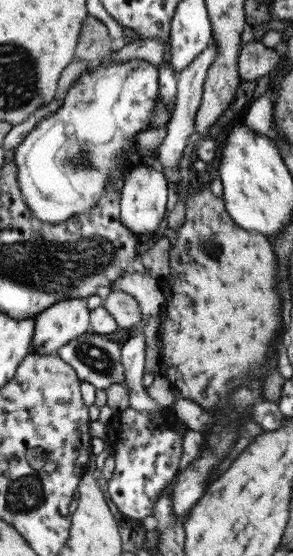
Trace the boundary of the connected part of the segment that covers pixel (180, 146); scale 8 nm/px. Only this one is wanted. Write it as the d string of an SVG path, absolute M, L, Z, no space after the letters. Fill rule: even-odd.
M215 40L211 42L185 69L177 73L178 82L177 88L177 103L175 109L172 110L172 116L166 126L167 135L162 144L158 147L159 152L156 157L159 162L156 165L159 169L179 167L180 159L186 154L185 149L187 145L192 145L195 141L195 121L196 113L199 110L203 91L205 87L205 80L211 67L211 64L217 59L218 47L215 45Z

